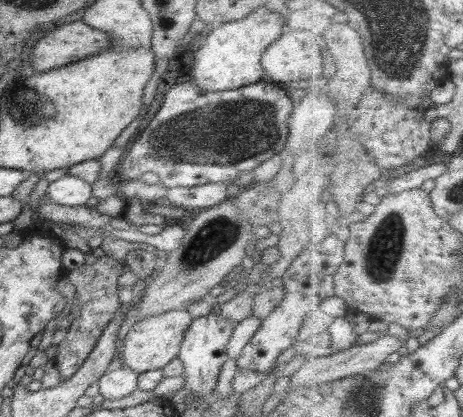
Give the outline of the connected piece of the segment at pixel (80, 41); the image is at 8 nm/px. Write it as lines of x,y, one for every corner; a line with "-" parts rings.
73,17
39,39
29,55
29,64
36,71
46,72
99,53
109,43
111,37
107,33

